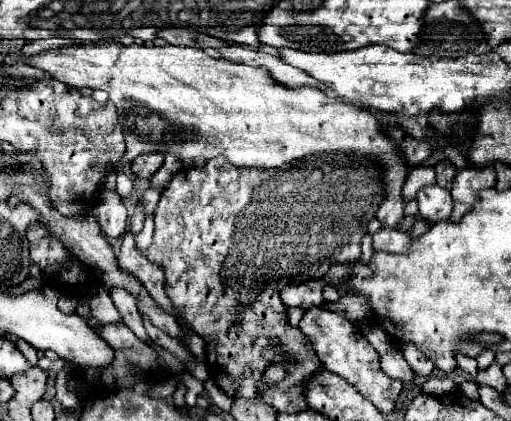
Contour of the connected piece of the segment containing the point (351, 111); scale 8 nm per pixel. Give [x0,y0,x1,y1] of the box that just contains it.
[22,42,408,228]

